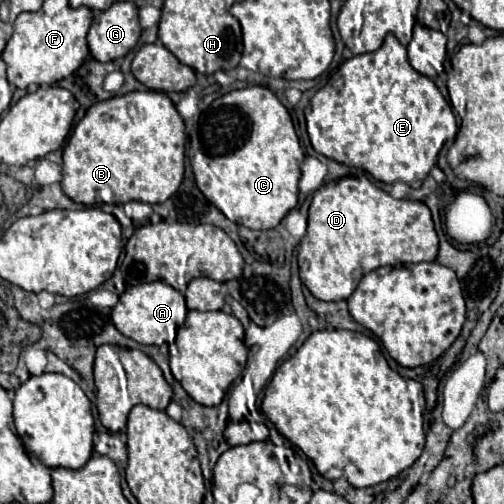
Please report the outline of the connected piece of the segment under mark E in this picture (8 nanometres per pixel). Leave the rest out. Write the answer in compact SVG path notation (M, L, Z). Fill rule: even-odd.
M387 35L385 43L377 51L347 59L339 67L339 71L327 81L327 85L311 97L309 107L305 109L305 119L311 145L317 153L343 165L361 167L377 181L403 181L409 187L421 187L431 167L437 165L437 155L441 147L448 139L457 135L457 120L451 105L445 101L431 79L419 75L409 65L407 49L393 35Z

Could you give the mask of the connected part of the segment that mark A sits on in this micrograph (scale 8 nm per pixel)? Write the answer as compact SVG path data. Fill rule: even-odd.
M163 281L127 287L125 293L119 297L119 303L111 311L111 319L115 327L125 337L141 345L172 344L179 327L185 323L185 317L187 317L185 297Z

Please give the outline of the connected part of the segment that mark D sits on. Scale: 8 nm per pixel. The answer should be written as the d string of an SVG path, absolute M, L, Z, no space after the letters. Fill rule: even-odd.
M365 175L343 177L317 189L309 207L307 233L299 243L299 271L305 287L321 301L347 299L359 285L361 277L383 265L409 265L421 261L435 261L439 239L431 221L431 211L421 201L395 199L383 189L375 187Z

